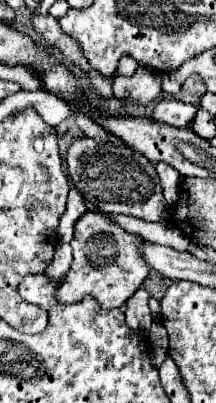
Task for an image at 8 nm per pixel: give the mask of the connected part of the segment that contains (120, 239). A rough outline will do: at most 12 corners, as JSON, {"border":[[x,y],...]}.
{"border":[[86,212],[58,302],[120,308],[150,272],[138,236]]}

